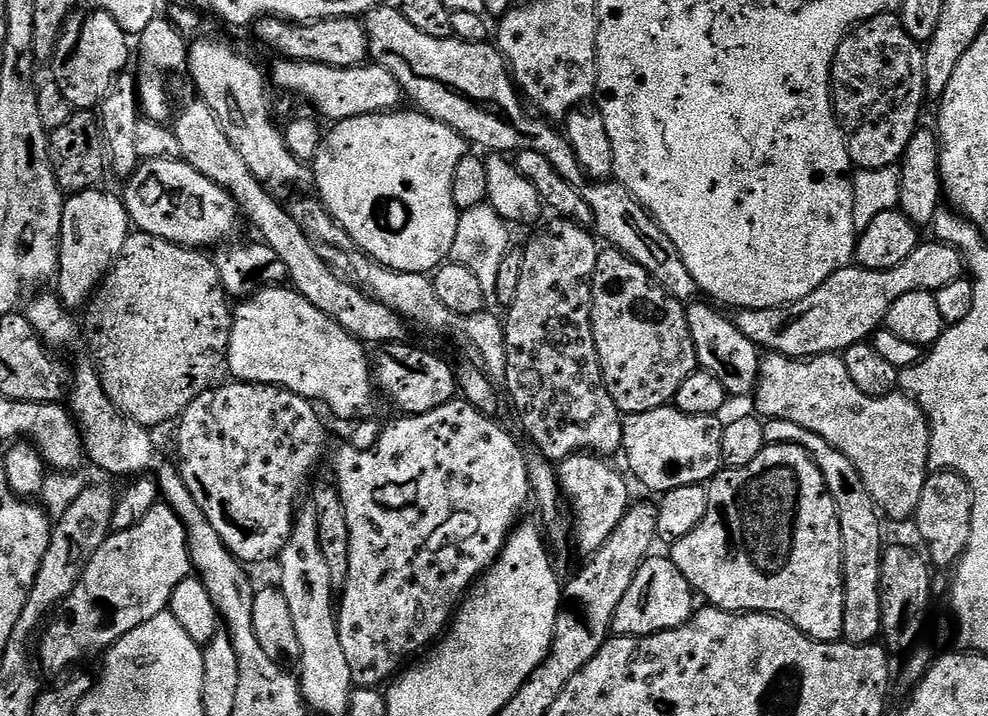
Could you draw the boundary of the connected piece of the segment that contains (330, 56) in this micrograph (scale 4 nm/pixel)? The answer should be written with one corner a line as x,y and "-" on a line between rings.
261,16
255,21
256,36
277,57
285,60
318,62
335,68
349,68
369,59
368,39
363,23
356,18
337,18
315,22
293,22
279,16

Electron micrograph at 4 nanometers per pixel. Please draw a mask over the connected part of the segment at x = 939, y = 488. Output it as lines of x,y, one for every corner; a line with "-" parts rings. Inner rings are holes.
936,470
929,475
926,486
922,486
922,498
918,498
914,525
916,532
928,543
926,556
937,569
951,569
964,555
970,542
972,529
972,491
956,472

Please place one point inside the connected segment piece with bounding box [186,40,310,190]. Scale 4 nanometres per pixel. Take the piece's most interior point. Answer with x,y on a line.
230,86

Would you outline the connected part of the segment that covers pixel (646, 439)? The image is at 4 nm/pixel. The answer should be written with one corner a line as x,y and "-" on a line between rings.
675,406
655,408
642,414
625,415
622,456
628,459
628,468
655,494
663,494
678,486
707,485
721,471
722,434
721,421
716,416
695,416
680,412

